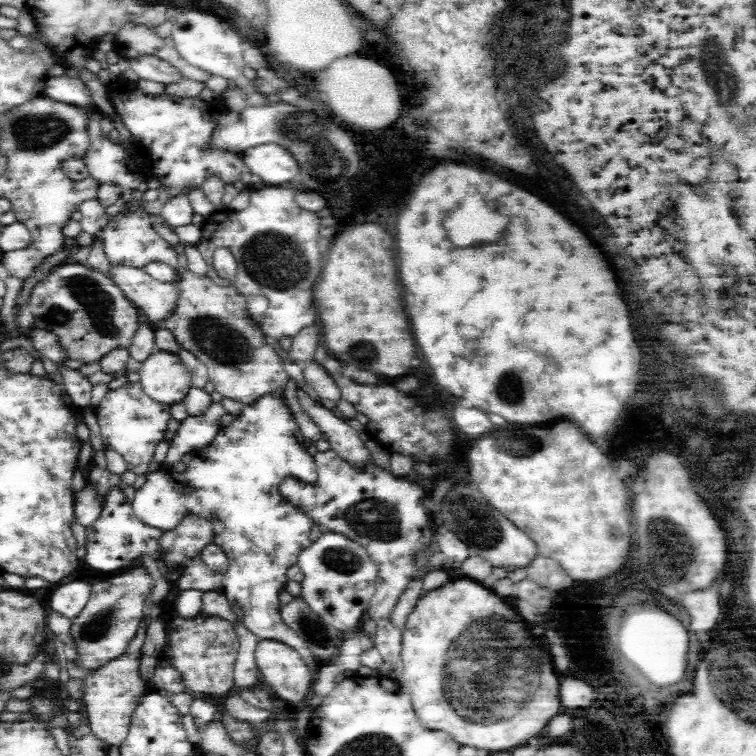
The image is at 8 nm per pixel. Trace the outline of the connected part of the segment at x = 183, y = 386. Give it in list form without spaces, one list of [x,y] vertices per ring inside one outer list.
[[[172,352],[152,354],[142,362],[138,374],[144,392],[160,404],[180,404],[192,388],[192,372]]]

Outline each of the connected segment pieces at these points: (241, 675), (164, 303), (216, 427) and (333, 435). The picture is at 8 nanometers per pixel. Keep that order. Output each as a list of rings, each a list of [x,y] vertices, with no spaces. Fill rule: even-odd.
[[[234,624],[234,628],[240,636],[240,652],[238,652],[238,662],[236,662],[236,668],[234,668],[236,692],[252,692],[252,690],[258,688],[256,646],[258,646],[260,640],[244,624],[240,628]]]
[[[110,264],[106,276],[118,284],[118,288],[136,308],[140,308],[140,314],[150,326],[158,326],[160,320],[170,316],[176,308],[176,286],[158,282],[156,278],[148,276],[142,268]]]
[[[212,402],[212,406],[202,416],[188,416],[184,422],[180,422],[180,430],[170,442],[172,448],[164,464],[170,466],[174,462],[180,462],[186,452],[204,450],[206,446],[210,446],[222,430],[220,418],[224,414],[226,410],[222,408],[222,404]]]
[[[298,390],[298,404],[300,404],[300,410],[312,416],[310,420],[320,428],[320,432],[324,432],[324,438],[330,442],[332,450],[336,450],[340,458],[344,458],[350,466],[362,466],[372,460],[364,442],[348,426],[346,418],[342,418],[338,412],[324,408],[324,404],[316,404],[302,390]]]

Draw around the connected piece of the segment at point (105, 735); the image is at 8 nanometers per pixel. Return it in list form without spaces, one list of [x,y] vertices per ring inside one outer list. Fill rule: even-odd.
[[[142,650],[122,654],[120,658],[108,662],[106,666],[100,666],[100,670],[94,670],[90,672],[90,676],[86,676],[86,692],[82,698],[82,706],[86,712],[88,730],[98,742],[106,742],[110,748],[120,746],[128,738],[136,708],[146,694],[154,692],[152,684],[144,676],[140,676],[142,658]]]

